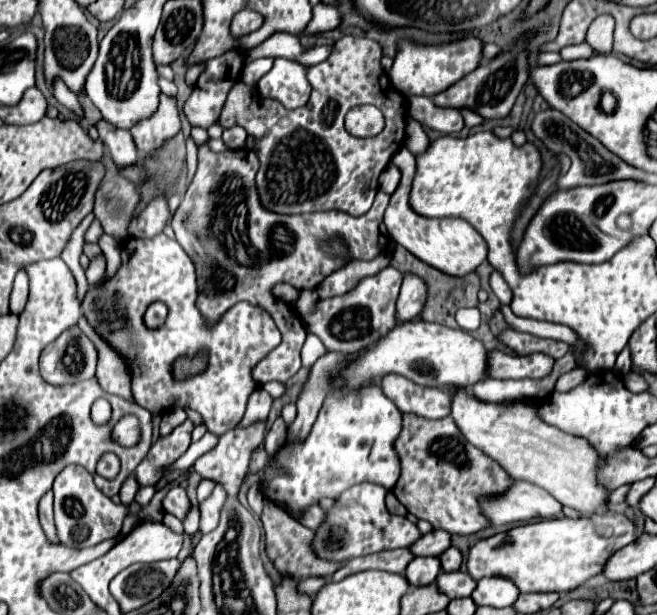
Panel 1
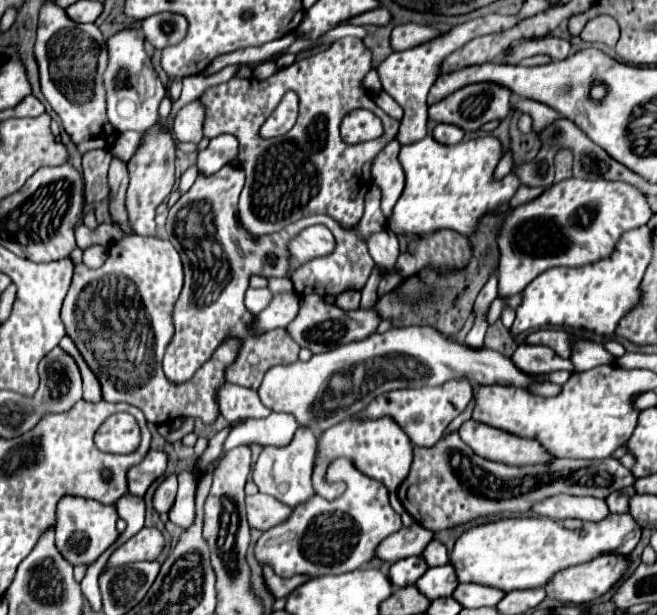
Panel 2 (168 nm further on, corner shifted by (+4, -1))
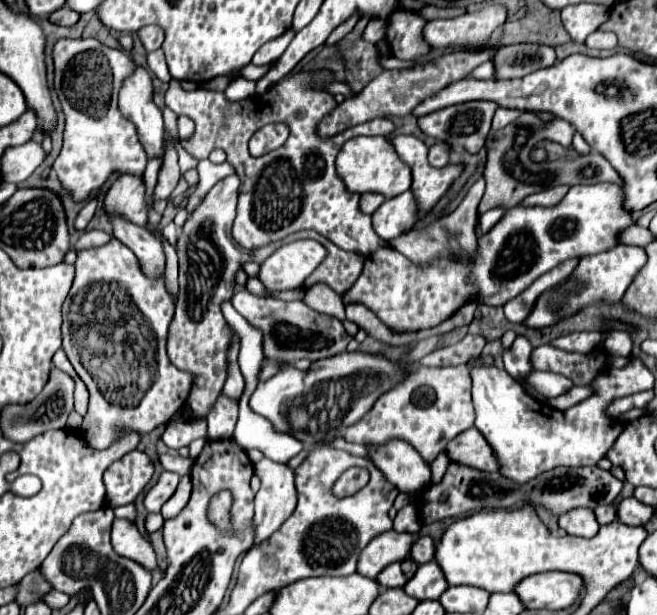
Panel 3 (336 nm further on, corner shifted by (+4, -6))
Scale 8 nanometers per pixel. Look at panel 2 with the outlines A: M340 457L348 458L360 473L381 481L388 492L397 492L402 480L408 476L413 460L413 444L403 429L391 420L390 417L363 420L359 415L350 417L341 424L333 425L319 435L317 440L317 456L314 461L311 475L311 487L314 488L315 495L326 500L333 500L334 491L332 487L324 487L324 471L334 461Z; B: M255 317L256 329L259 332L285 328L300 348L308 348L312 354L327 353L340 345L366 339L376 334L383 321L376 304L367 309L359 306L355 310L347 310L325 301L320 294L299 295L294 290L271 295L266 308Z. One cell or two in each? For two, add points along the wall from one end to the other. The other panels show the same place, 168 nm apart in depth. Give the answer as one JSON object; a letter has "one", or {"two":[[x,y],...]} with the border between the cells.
{"A":"one","B":{"two":[[300,295],[298,297],[298,312],[284,327]]}}

